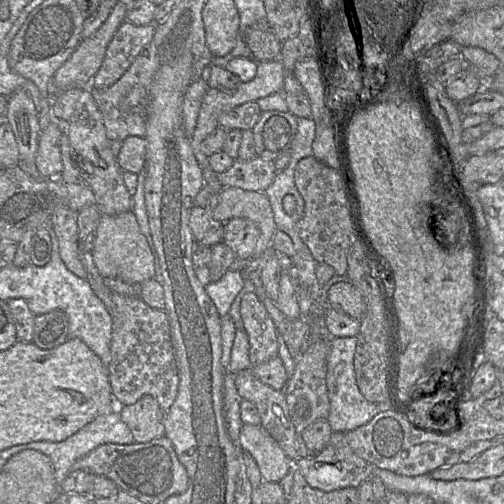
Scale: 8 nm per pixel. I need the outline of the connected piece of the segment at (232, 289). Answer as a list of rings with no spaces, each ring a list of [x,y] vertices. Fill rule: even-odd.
[[[228,269],[218,281],[205,286],[221,318],[228,315],[234,299],[244,287],[244,281],[241,271]]]

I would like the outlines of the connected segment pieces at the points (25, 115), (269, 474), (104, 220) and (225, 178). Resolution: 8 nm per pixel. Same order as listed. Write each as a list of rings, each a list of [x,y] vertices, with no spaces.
[[[18,89],[8,98],[5,114],[17,143],[20,161],[35,162],[41,129],[34,101],[25,90]]]
[[[243,424],[237,445],[253,457],[269,482],[279,483],[292,468],[291,460],[261,425]]]
[[[131,211],[116,216],[101,215],[91,253],[95,266],[103,278],[117,278],[134,284],[154,279],[153,256]]]
[[[256,156],[245,161],[235,159],[227,171],[217,174],[217,180],[221,188],[238,187],[244,190],[265,192],[278,173],[274,161]]]

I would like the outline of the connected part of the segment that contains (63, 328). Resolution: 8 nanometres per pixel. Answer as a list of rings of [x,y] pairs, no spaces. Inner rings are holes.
[[[63,310],[35,316],[32,343],[41,349],[52,349],[69,339],[68,317]]]

